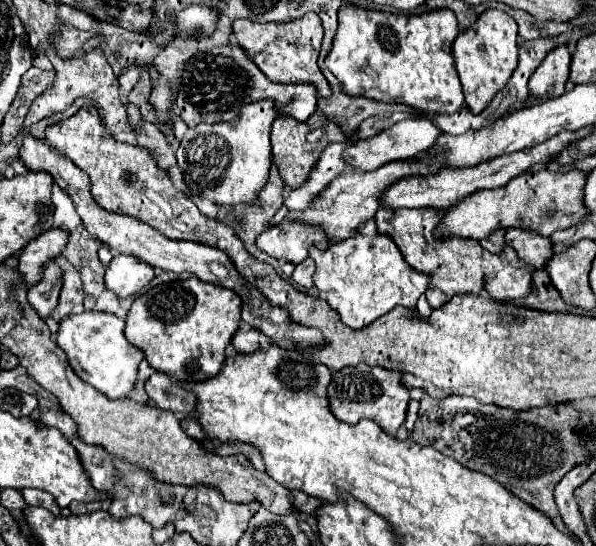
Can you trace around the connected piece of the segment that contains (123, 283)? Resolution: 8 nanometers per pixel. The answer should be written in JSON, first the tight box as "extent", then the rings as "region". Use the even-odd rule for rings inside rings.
{"extent":[105,256,155,298],"region":[[[115,256],[105,270],[105,288],[117,298],[133,298],[155,278],[153,266],[135,256]]]}

